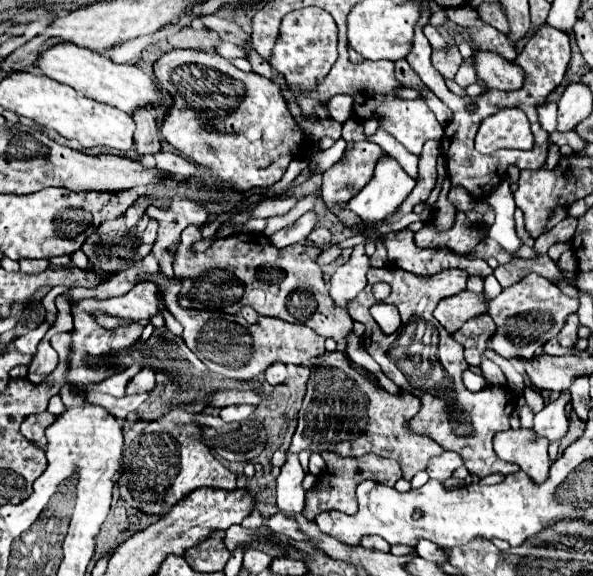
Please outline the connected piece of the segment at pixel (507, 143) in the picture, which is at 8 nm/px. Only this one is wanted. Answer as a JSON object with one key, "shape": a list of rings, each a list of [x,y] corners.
{"shape":[[[501,109],[483,121],[475,147],[479,153],[493,153],[497,149],[531,149],[533,133],[521,109]]]}

